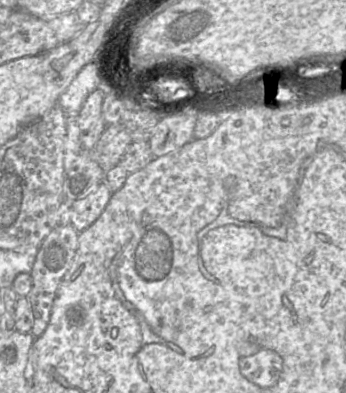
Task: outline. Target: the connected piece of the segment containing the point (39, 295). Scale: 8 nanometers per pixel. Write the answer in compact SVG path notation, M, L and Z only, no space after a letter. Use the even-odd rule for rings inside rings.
M58 225L43 239L38 248L38 252L30 272L32 287L28 295L26 295L26 298L31 304L33 313L33 325L30 333L35 338L41 336L48 325L56 291L75 255L78 246L78 235L79 233L72 225Z

